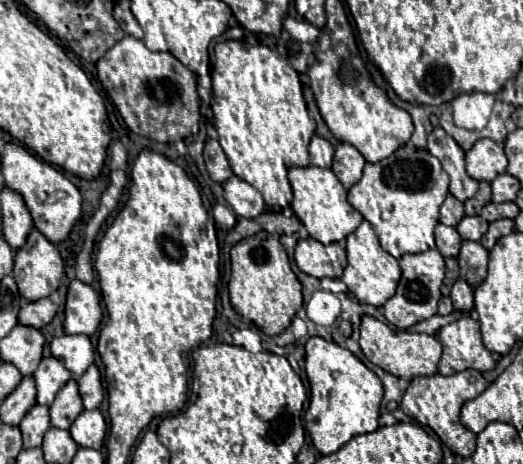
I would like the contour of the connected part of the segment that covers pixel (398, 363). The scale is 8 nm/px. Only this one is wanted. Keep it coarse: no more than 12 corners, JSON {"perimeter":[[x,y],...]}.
{"perimeter":[[361,318],[363,354],[411,382],[433,376],[441,358],[435,336]]}

